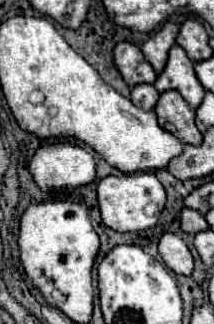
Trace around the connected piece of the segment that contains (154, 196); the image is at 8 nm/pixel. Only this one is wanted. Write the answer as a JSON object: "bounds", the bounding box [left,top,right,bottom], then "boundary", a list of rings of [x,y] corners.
{"bounds":[98,173,166,231],"boundary":[[[132,173],[114,177],[108,175],[98,183],[98,205],[102,221],[114,231],[144,231],[156,225],[160,211],[166,203],[166,191],[154,173]]]}

